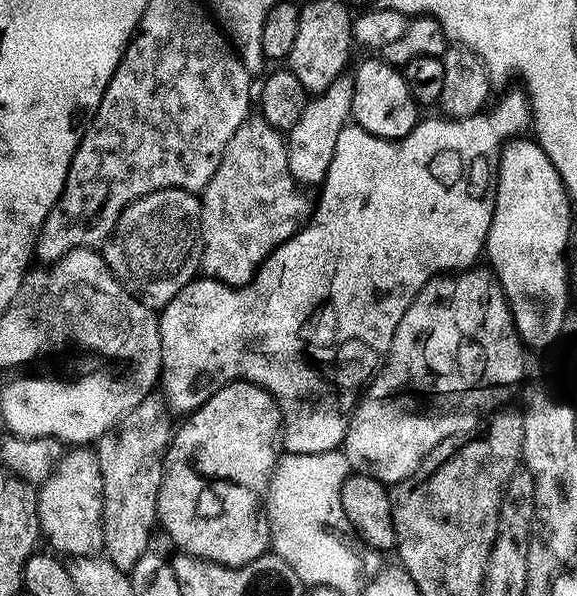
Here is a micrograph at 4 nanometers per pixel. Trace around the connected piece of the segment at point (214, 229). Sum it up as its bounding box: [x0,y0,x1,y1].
[200,116,314,286]

